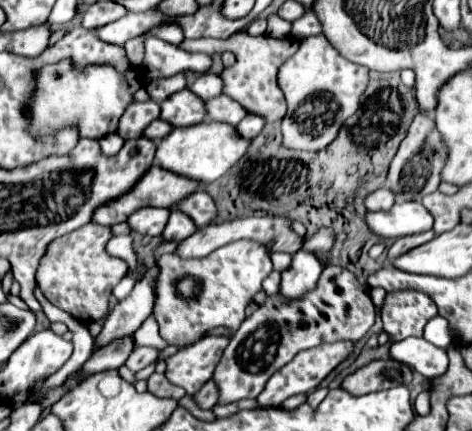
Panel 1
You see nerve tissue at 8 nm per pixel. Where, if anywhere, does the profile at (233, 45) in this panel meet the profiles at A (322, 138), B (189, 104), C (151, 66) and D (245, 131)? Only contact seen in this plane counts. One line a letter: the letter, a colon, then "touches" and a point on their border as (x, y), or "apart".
A: touches (278, 83)
B: apart
C: touches (194, 52)
D: touches (258, 115)

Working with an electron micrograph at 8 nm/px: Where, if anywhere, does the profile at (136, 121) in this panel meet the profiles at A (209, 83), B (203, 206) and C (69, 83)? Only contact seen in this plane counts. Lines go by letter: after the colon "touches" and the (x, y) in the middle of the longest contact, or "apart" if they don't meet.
A: apart
B: apart
C: touches (122, 114)

